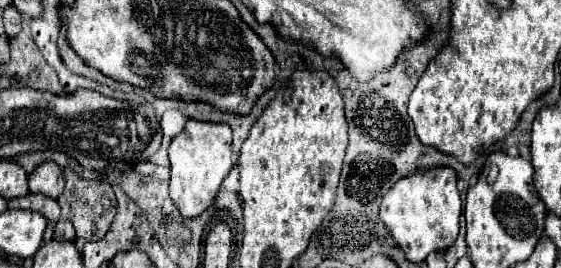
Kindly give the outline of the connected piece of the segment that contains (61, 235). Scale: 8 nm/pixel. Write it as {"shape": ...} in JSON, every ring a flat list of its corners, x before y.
{"shape":[[58,221,54,227,54,241,74,241,74,227,70,221]]}

